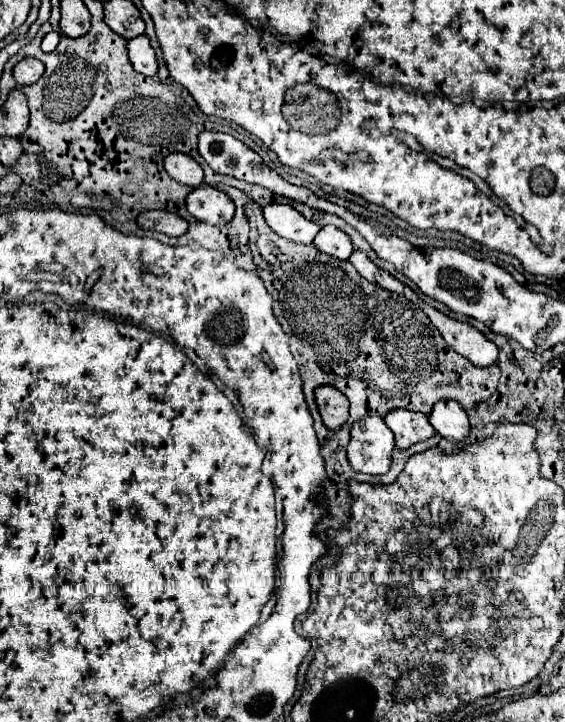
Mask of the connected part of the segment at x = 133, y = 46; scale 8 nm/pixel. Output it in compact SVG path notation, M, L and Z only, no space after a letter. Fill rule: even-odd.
M138 35L134 39L128 41L128 57L132 67L142 73L152 77L158 71L158 63L156 63L156 53L150 47L150 39L146 35Z

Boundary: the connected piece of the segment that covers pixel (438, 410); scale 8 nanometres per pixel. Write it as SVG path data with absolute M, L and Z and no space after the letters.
M450 399L438 401L432 407L430 423L438 435L442 435L446 439L454 439L454 441L462 441L470 431L466 411L462 409L462 405L458 401L450 401Z

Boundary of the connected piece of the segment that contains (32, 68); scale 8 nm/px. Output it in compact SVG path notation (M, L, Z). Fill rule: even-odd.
M26 57L14 67L14 79L20 85L32 85L34 81L40 79L42 73L44 73L44 63L34 57Z

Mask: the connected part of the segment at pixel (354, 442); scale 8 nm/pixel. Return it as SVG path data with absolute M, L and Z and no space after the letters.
M368 415L352 425L352 439L348 443L350 465L368 475L382 475L390 469L390 455L394 437L382 417Z

